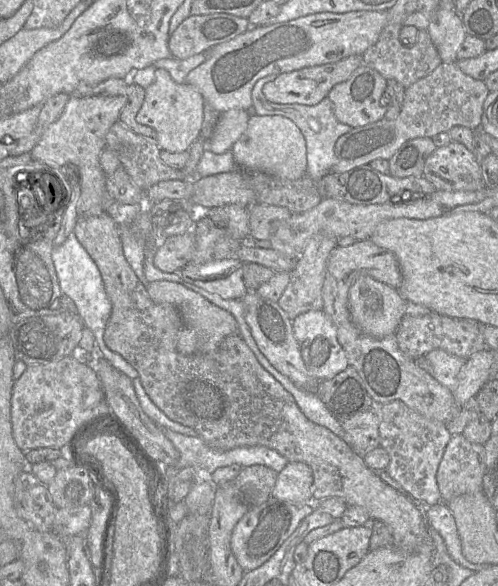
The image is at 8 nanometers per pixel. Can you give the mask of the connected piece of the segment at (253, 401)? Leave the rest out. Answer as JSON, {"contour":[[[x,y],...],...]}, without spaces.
{"contour":[[[104,212],[98,216],[79,216],[73,230],[76,238],[96,263],[106,293],[112,303],[104,341],[120,354],[137,371],[140,382],[152,401],[173,421],[193,428],[209,447],[230,450],[236,447],[262,445],[276,450],[289,462],[303,462],[313,472],[313,501],[330,497],[342,498],[349,506],[364,508],[371,520],[385,523],[393,537],[393,545],[408,554],[432,557],[434,545],[429,533],[426,505],[420,505],[405,493],[382,481],[371,470],[361,455],[329,429],[310,421],[300,410],[293,396],[256,359],[239,334],[227,336],[218,347],[208,353],[183,355],[177,350],[177,339],[182,328],[179,310],[172,304],[155,303],[144,284],[127,261],[120,237],[120,227],[115,217]]]}

